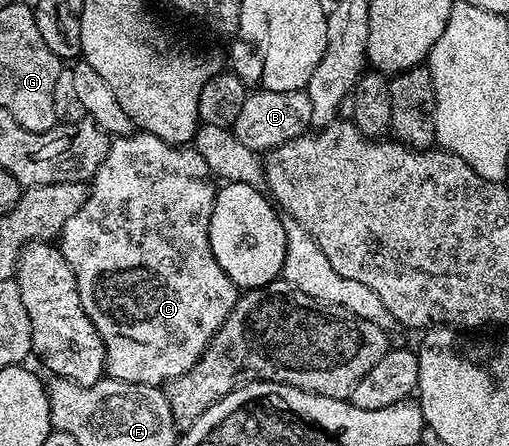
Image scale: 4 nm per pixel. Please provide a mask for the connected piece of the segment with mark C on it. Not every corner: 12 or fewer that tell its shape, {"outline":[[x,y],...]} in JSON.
{"outline":[[114,137],[59,248],[108,377],[164,387],[231,316],[196,148]]}

